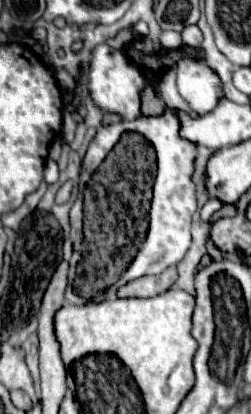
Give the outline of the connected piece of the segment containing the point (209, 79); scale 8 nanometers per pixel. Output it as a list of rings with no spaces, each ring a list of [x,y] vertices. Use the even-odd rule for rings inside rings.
[[[183,57],[179,61],[179,91],[199,115],[215,109],[215,105],[223,97],[217,73],[209,69],[203,59],[195,61],[189,57]]]

